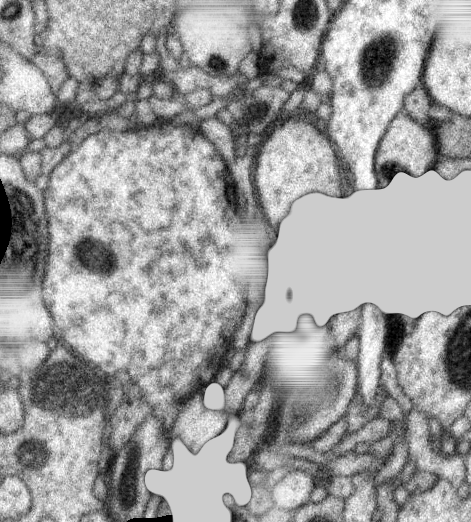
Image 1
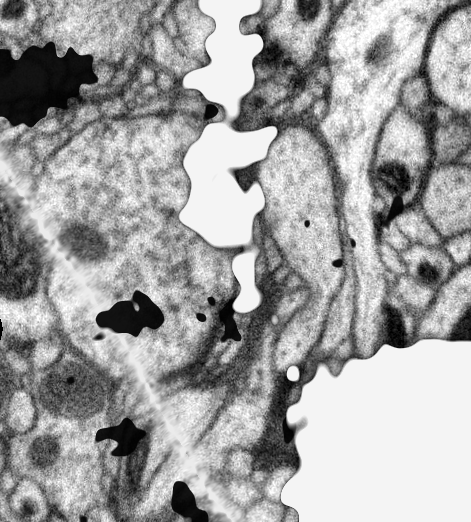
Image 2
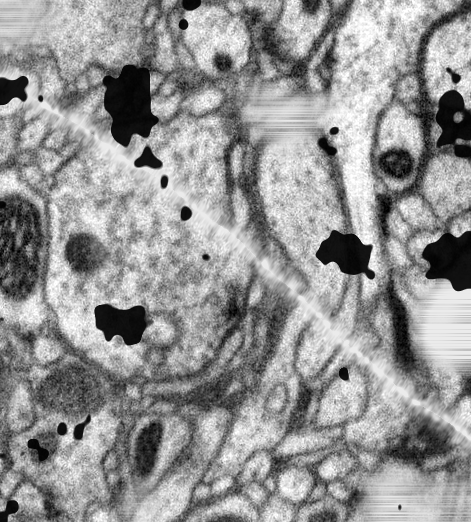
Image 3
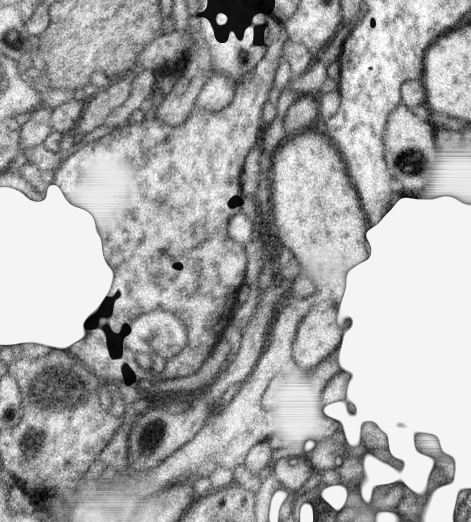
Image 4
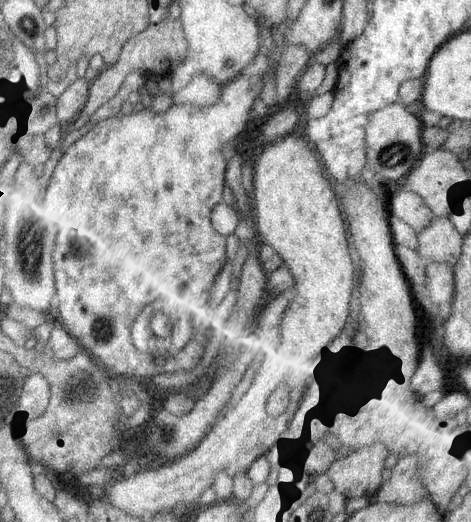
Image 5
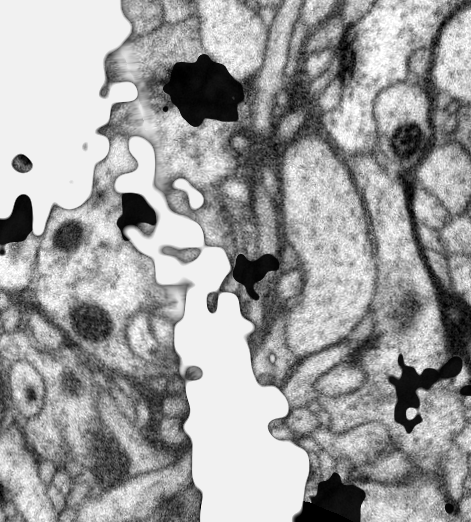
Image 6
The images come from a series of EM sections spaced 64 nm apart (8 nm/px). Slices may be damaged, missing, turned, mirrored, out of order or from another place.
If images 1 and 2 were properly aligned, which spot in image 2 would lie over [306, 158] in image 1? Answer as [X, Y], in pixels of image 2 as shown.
[299, 160]

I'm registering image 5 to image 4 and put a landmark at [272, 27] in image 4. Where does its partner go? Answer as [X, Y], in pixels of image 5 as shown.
[258, 33]

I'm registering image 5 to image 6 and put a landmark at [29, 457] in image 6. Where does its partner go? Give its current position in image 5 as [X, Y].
[25, 451]

